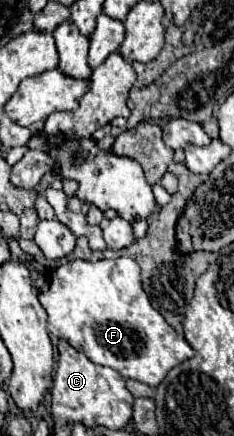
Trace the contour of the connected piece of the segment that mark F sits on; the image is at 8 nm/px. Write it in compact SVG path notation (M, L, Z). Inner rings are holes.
M130 257L100 259L100 261L68 261L46 275L40 287L40 303L48 313L48 333L68 341L74 349L82 351L92 363L116 369L124 379L136 379L150 387L162 383L166 373L194 355L192 347L176 335L164 317L150 305L142 289L140 267Z

